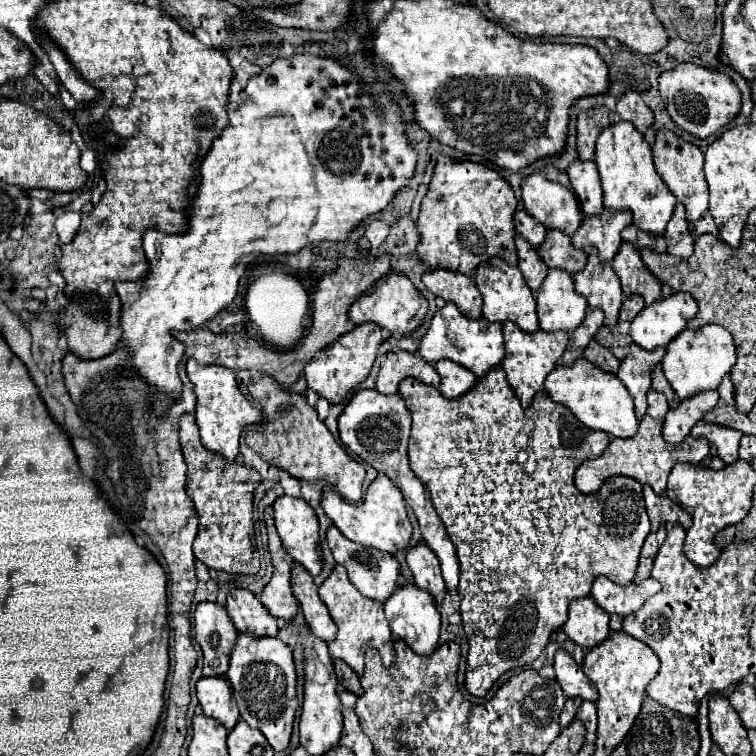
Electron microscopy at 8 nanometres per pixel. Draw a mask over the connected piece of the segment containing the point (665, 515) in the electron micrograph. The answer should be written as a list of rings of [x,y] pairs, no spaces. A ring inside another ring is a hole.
[[[643,486],[643,496],[645,496],[645,506],[647,514],[651,520],[651,530],[655,532],[661,524],[681,524],[685,530],[691,526],[691,514],[669,500],[665,494],[655,494],[651,486]]]

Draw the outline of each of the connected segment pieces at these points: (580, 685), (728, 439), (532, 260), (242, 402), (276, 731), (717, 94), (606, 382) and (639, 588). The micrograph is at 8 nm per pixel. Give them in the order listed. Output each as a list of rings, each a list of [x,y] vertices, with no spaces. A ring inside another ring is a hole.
[[[557,650],[553,668],[555,668],[555,676],[557,676],[561,688],[565,690],[565,694],[569,698],[579,696],[579,698],[591,700],[591,702],[597,700],[597,688],[591,686],[591,682],[583,674],[581,666],[565,650]]]
[[[699,420],[691,428],[691,436],[693,438],[705,436],[711,444],[715,444],[717,454],[723,458],[725,464],[731,464],[731,462],[737,460],[737,448],[739,448],[739,440],[741,440],[741,432],[739,430]]]
[[[515,236],[515,244],[517,244],[517,254],[519,254],[519,270],[523,272],[529,288],[533,292],[537,292],[541,282],[545,280],[549,268],[547,268],[547,264],[543,264],[537,250],[527,240],[523,240],[523,236]]]
[[[189,358],[187,360],[187,376],[189,376],[189,380],[193,384],[193,392],[197,396],[195,420],[201,430],[203,446],[213,452],[219,452],[227,460],[235,460],[235,456],[239,452],[239,438],[241,438],[243,428],[259,422],[263,418],[261,410],[257,406],[253,406],[251,400],[247,400],[241,394],[241,390],[237,388],[233,370],[229,370],[225,366],[217,366],[217,364],[201,366],[193,358]]]
[[[239,632],[231,652],[227,680],[231,684],[233,698],[237,700],[241,718],[249,726],[259,728],[277,752],[285,750],[291,738],[293,718],[299,706],[295,690],[297,676],[291,648],[277,638],[257,638],[249,632]]]
[[[681,62],[673,70],[659,76],[659,92],[671,118],[687,132],[707,138],[729,124],[741,110],[741,92],[737,84],[723,72],[697,66],[693,62]]]
[[[585,358],[575,360],[575,364],[571,366],[555,366],[555,370],[545,378],[545,390],[555,402],[567,406],[587,428],[603,430],[611,438],[629,438],[637,432],[639,420],[633,412],[631,394],[627,392],[623,382],[615,374],[597,368]]]
[[[597,576],[591,596],[605,612],[627,616],[629,612],[637,612],[643,602],[657,592],[661,592],[661,584],[655,578],[647,578],[641,584],[631,582],[629,586],[621,586],[607,576]]]

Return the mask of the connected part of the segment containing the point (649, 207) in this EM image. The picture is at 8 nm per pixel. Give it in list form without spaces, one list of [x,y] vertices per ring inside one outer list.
[[[617,122],[603,128],[595,144],[595,164],[603,184],[605,208],[629,210],[637,228],[651,234],[663,234],[677,200],[657,174],[651,158],[651,146],[643,138],[643,134],[637,132],[631,122]]]

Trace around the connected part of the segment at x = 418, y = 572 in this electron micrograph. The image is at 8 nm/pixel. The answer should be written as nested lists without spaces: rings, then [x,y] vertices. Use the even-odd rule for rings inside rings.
[[[419,542],[415,548],[407,550],[407,564],[413,572],[415,584],[423,590],[429,590],[431,596],[441,602],[445,596],[445,582],[441,578],[439,560],[433,550],[425,542]]]

